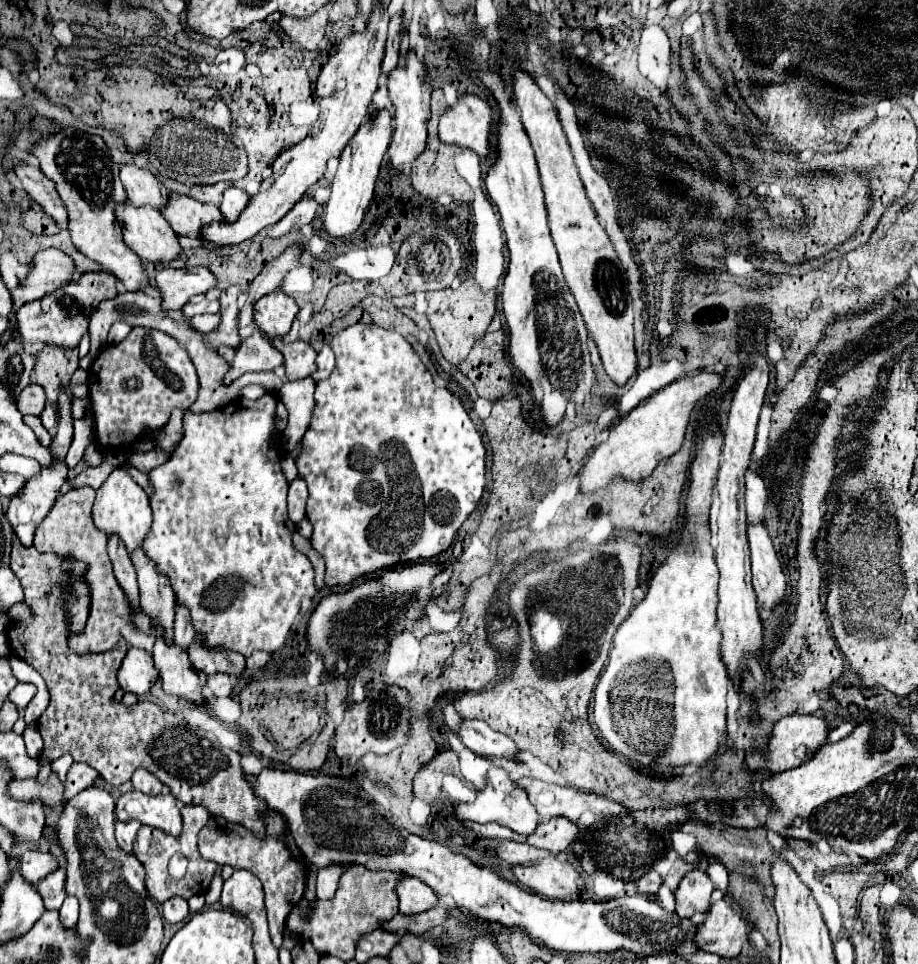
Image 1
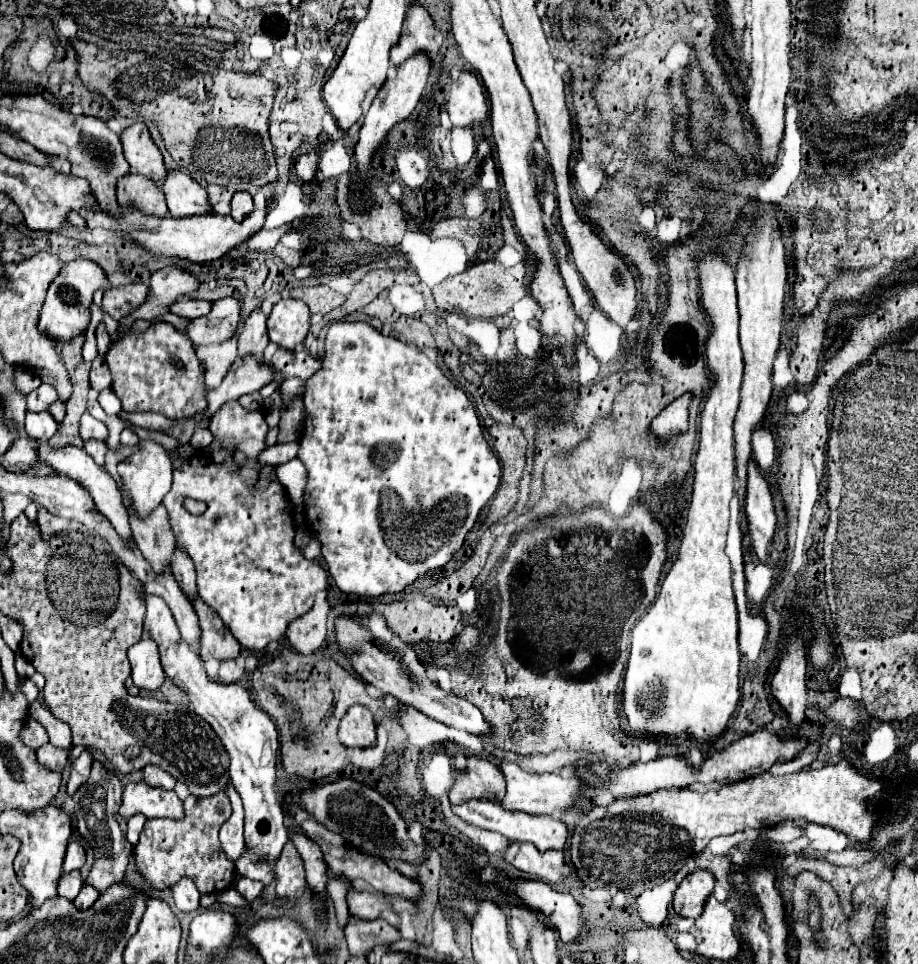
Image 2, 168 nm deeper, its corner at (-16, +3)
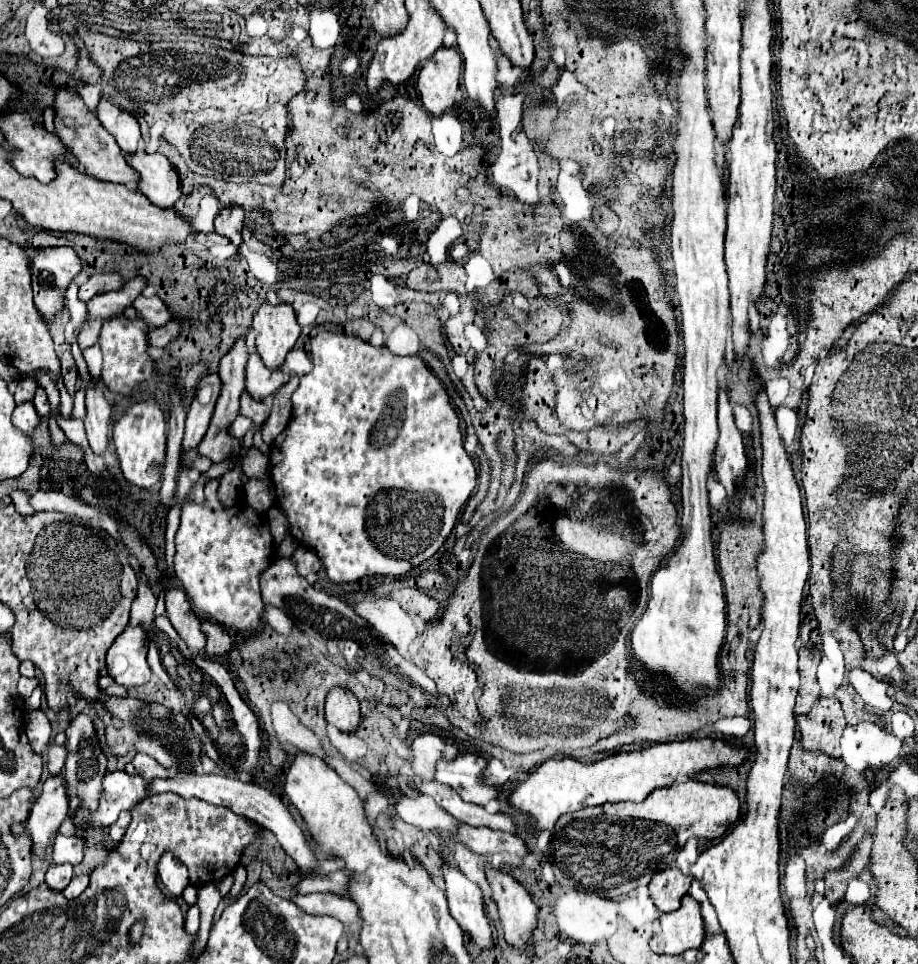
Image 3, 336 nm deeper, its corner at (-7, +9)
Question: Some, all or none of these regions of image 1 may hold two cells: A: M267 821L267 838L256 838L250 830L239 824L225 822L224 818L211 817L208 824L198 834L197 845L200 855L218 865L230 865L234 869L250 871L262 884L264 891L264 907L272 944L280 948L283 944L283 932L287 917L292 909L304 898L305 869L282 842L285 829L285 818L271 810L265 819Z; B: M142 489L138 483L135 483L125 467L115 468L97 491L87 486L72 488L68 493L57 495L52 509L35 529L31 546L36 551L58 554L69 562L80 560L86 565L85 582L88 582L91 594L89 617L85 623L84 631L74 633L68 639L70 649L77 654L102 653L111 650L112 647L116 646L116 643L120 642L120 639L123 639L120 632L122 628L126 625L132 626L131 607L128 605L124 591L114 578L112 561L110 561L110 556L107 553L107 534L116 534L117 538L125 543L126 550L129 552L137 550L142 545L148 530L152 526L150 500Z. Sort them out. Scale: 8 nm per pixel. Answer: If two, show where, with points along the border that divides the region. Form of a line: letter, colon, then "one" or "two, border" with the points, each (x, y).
A: one
B: two, border (96, 491), (91, 508), (92, 523), (106, 534)

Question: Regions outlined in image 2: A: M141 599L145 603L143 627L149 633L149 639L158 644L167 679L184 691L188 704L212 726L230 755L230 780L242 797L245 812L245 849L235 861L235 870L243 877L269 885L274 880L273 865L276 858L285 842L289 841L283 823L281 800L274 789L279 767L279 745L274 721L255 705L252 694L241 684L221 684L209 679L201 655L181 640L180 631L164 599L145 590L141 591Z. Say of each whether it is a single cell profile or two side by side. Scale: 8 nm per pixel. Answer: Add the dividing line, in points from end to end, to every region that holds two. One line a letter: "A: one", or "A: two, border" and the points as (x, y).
A: one

